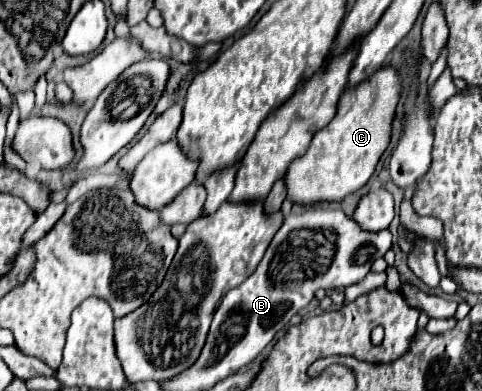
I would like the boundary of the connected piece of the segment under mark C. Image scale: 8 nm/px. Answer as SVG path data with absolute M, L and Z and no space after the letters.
M391 65L377 69L363 85L345 89L335 119L317 131L309 149L289 165L285 173L287 195L295 203L307 205L317 201L341 201L345 195L361 189L391 141L391 123L401 91L401 77Z

